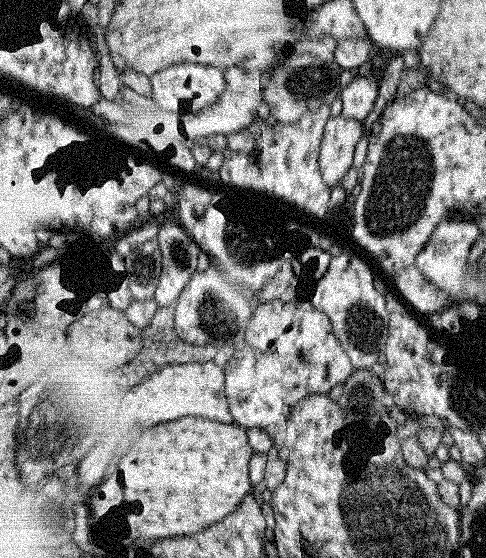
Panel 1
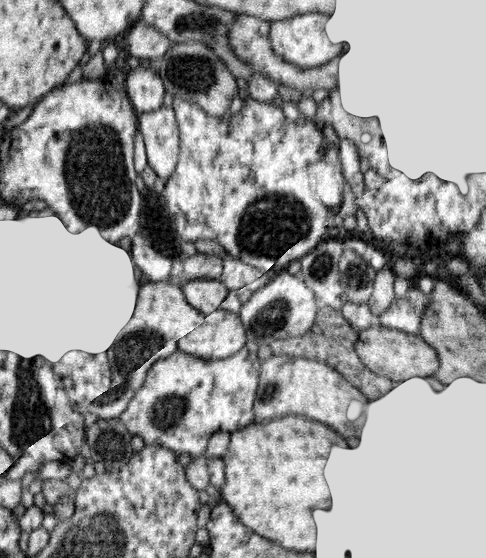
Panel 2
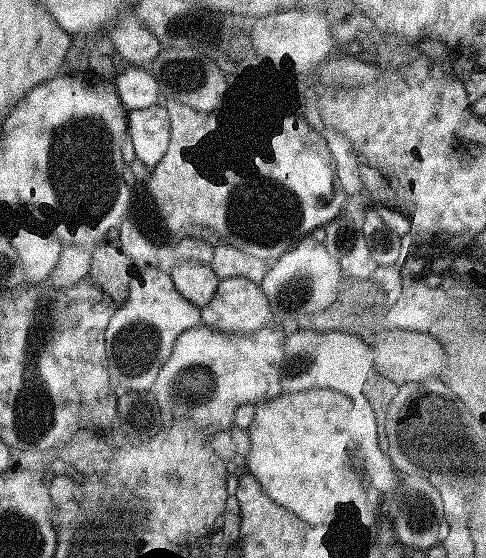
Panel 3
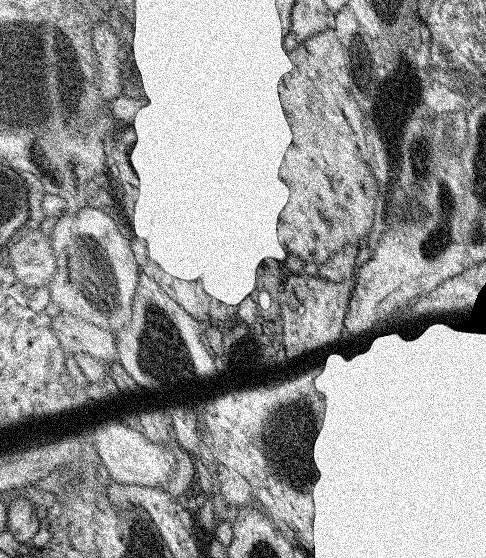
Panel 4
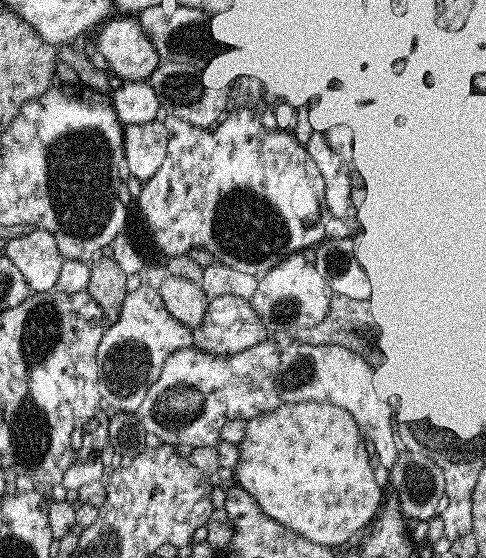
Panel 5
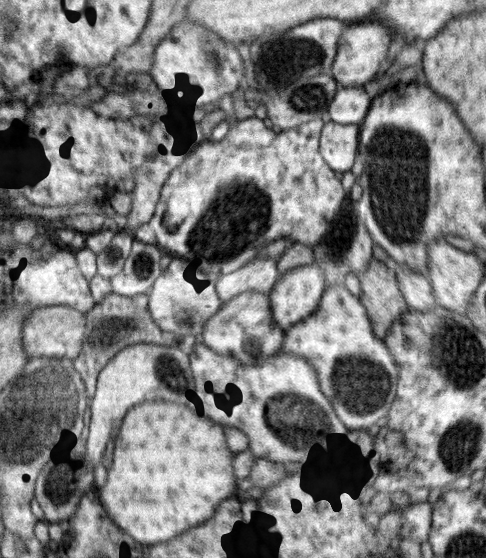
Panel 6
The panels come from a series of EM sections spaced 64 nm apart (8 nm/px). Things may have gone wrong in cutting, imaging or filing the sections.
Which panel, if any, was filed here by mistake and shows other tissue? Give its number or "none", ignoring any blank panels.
4

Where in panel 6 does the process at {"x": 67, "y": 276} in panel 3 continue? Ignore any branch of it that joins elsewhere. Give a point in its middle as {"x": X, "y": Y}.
{"x": 418, "y": 294}

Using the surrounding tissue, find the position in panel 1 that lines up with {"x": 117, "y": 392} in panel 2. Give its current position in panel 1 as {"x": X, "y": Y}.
{"x": 353, "y": 343}

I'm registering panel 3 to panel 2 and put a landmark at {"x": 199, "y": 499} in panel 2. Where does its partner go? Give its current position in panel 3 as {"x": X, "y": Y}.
{"x": 229, "y": 468}

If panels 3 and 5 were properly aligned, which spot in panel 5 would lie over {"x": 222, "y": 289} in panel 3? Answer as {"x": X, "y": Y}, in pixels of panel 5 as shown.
{"x": 211, "y": 309}

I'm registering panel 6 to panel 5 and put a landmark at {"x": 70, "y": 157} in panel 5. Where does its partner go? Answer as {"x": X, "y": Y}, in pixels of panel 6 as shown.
{"x": 407, "y": 157}

